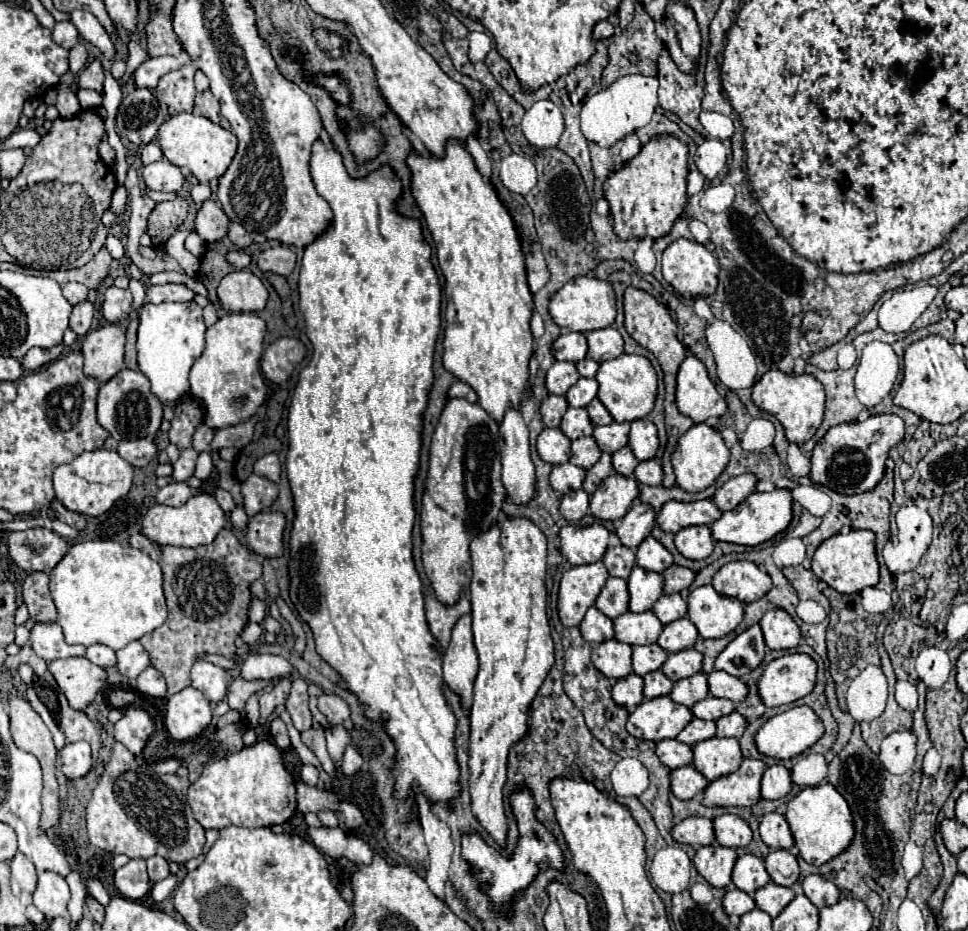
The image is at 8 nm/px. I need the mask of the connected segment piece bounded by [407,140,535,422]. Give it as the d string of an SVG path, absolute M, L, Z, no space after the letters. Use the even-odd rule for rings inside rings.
M457 140L447 142L445 158L423 158L421 154L411 152L407 164L413 172L413 196L419 210L423 212L429 232L433 234L439 266L445 276L445 318L459 320L457 326L453 322L447 322L445 326L443 368L457 376L461 382L469 384L479 396L477 404L489 416L493 416L495 422L501 422L507 408L519 410L521 398L529 390L529 360L533 356L535 342L529 328L533 294L527 286L525 256L521 256L521 240L517 236L517 228L493 188L483 182L483 176L475 168L469 152Z

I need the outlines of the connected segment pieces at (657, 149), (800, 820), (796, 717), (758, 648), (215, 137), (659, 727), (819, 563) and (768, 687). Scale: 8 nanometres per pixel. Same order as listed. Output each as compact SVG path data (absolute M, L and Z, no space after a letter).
M661 134L643 144L635 158L627 160L621 170L605 180L603 192L611 206L617 236L623 240L641 240L645 236L657 240L671 230L687 204L687 158L687 146L679 138Z
M819 784L813 788L801 790L789 804L785 814L789 828L795 838L795 846L805 862L813 866L821 866L841 852L845 852L855 836L855 822L847 800L835 790L831 784Z
M795 706L769 718L757 732L757 750L777 760L789 760L811 748L823 736L823 722L809 706Z
M759 624L747 628L717 656L715 670L723 670L731 676L745 676L757 668L765 658L765 640Z
M189 112L175 114L175 116L167 118L165 124L161 124L159 144L161 144L165 158L171 164L189 168L191 174L199 182L209 182L213 178L223 176L237 152L237 136L233 132L221 128L219 124L213 124L211 120L207 120L203 116L195 116Z
M669 696L643 700L627 720L627 732L639 740L675 738L689 722L693 712L687 706L673 702Z
M851 530L849 534L835 534L827 538L813 554L813 572L841 594L861 592L879 582L879 562L875 554L875 534L871 530Z
M785 654L773 660L761 680L759 696L767 706L791 704L807 696L817 682L817 662L807 654Z

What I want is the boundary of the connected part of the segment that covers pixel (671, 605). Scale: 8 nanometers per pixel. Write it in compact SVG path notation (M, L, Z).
M663 594L653 606L653 612L663 624L669 624L687 616L687 602L681 594Z

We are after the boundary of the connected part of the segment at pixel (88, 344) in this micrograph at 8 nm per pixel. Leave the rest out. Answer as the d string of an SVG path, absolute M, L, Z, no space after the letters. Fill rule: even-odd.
M105 324L93 330L83 340L83 372L95 378L99 384L111 380L119 370L123 370L123 348L125 348L125 328L121 324Z

